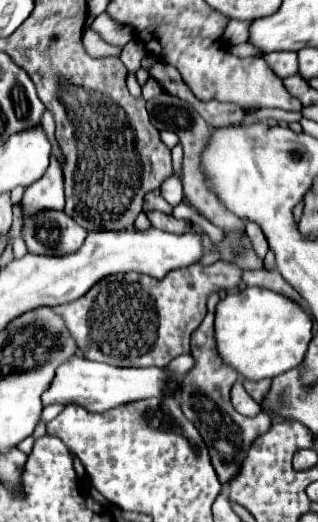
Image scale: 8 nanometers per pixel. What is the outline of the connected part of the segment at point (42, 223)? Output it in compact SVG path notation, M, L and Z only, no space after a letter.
M47 211L31 217L31 221L23 221L23 239L33 255L61 257L75 253L85 237L87 231L75 225L63 211Z

